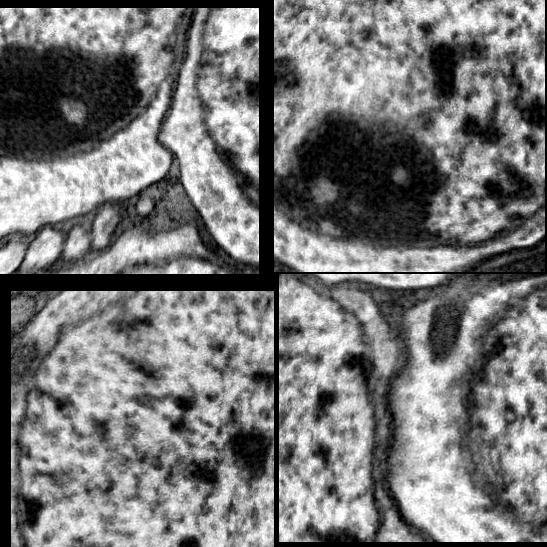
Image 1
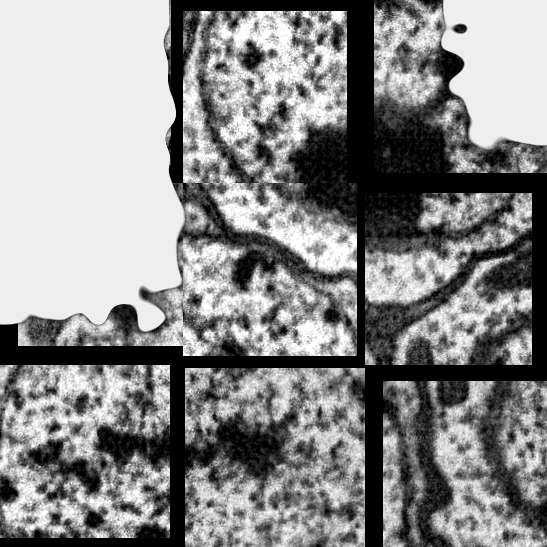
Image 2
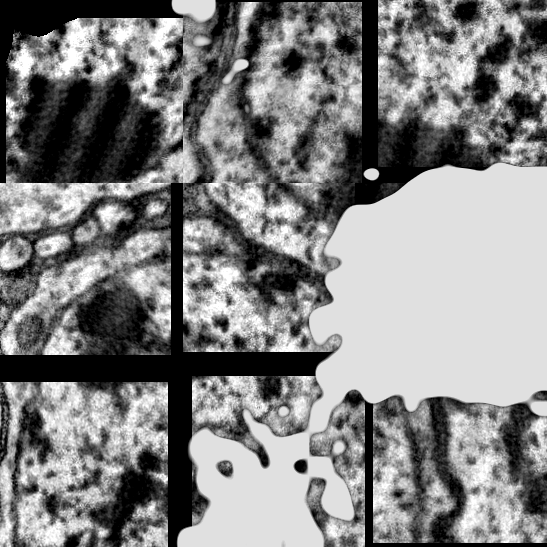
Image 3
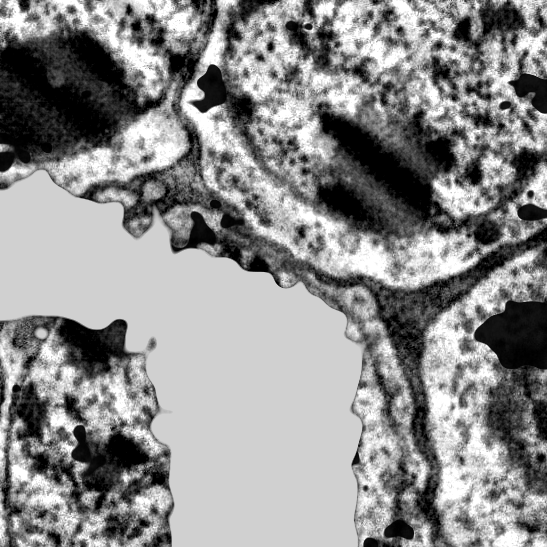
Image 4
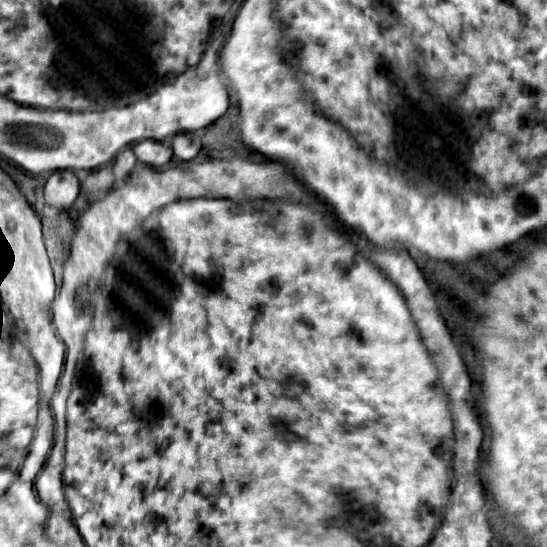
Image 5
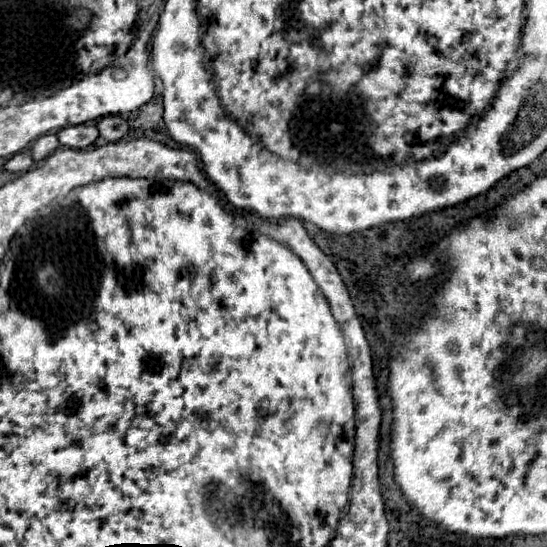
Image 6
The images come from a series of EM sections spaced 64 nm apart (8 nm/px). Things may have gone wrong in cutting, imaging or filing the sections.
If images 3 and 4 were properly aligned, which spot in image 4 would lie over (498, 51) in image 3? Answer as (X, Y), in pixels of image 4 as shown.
(452, 36)

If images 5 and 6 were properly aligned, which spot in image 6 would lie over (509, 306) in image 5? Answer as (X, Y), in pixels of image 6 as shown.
(410, 280)

